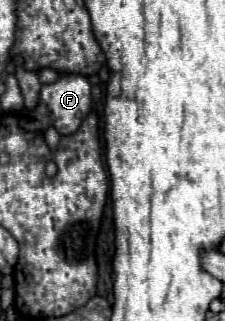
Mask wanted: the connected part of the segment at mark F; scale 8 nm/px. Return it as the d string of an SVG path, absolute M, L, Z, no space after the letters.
M65 75L55 83L43 85L41 103L51 115L51 123L61 135L77 131L91 111L91 85L83 75Z

